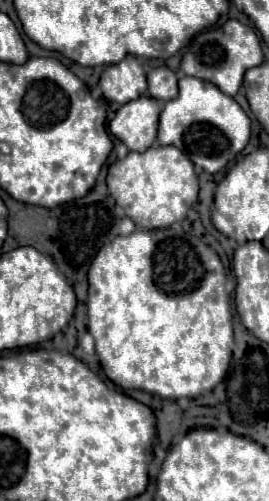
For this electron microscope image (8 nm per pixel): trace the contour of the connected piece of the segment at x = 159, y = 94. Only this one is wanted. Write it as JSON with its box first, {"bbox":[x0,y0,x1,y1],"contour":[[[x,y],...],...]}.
{"bbox":[147,66,179,102],"contour":[[[167,66],[153,68],[149,72],[149,76],[147,76],[147,82],[149,82],[149,90],[147,90],[149,96],[153,96],[159,102],[167,102],[167,100],[177,96],[177,82],[179,82],[179,78]]]}

